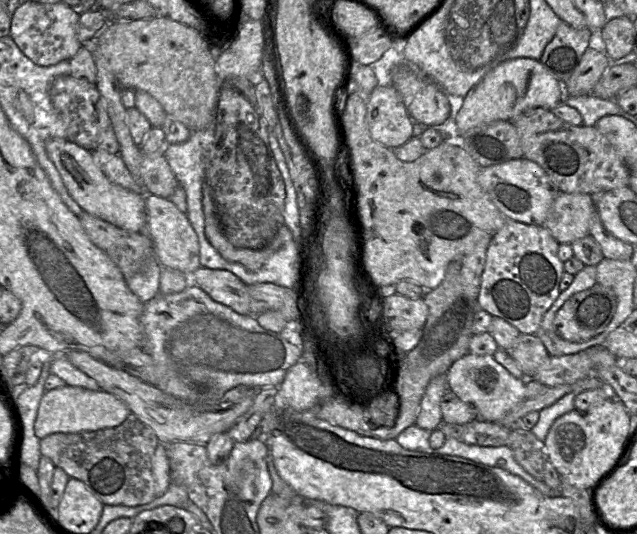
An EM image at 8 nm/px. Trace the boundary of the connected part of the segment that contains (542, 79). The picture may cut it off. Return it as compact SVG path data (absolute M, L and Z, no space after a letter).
M515 58L499 63L466 94L456 115L455 125L458 134L469 129L497 120L514 120L523 112L542 107L552 110L564 102L562 82L556 79L539 60Z

